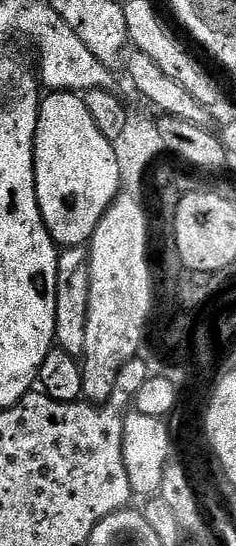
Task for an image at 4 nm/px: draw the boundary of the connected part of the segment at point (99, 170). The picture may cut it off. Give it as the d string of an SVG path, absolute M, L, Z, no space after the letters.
M50 92L39 101L34 137L34 179L42 219L55 243L62 248L86 246L96 232L96 224L100 224L104 212L108 212L123 187L115 143L100 132L85 107L84 98L77 93Z

